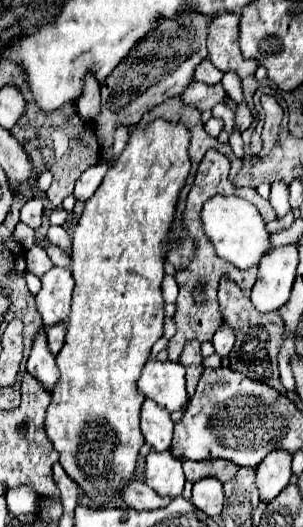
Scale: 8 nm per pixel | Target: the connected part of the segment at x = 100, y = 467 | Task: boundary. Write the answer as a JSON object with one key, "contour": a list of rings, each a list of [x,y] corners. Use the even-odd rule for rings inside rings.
{"contour":[[[153,120],[149,122],[143,130],[135,130],[129,134],[129,142],[125,146],[125,150],[121,152],[121,156],[113,162],[113,166],[109,168],[109,172],[105,174],[103,182],[99,184],[99,188],[95,190],[95,194],[91,196],[91,200],[85,202],[83,214],[75,226],[73,232],[73,250],[71,250],[71,272],[75,278],[75,292],[73,292],[73,302],[71,302],[71,314],[69,314],[69,324],[67,324],[67,336],[65,336],[65,344],[61,348],[61,352],[57,354],[57,368],[59,368],[59,380],[51,390],[51,404],[47,408],[47,418],[45,418],[45,432],[47,438],[51,440],[51,444],[55,446],[55,450],[59,452],[59,462],[63,466],[63,470],[81,486],[81,490],[97,504],[103,506],[111,500],[117,500],[117,492],[121,492],[123,484],[127,484],[131,480],[131,476],[135,474],[135,462],[137,462],[137,454],[139,448],[143,446],[143,434],[139,430],[139,410],[141,404],[145,400],[145,396],[137,390],[137,380],[141,376],[143,364],[149,360],[151,354],[151,346],[161,338],[163,334],[163,296],[161,296],[161,280],[165,276],[165,260],[167,260],[167,250],[169,246],[179,246],[181,240],[179,238],[171,238],[171,226],[175,220],[175,210],[177,210],[177,198],[181,188],[185,186],[185,180],[189,176],[191,170],[191,162],[189,162],[189,142],[191,142],[191,134],[187,130],[187,126],[183,122],[167,122],[167,120]]]}

